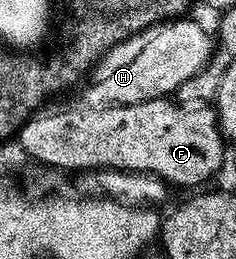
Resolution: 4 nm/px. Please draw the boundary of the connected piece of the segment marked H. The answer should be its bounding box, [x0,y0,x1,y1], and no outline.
[82,18,213,106]

